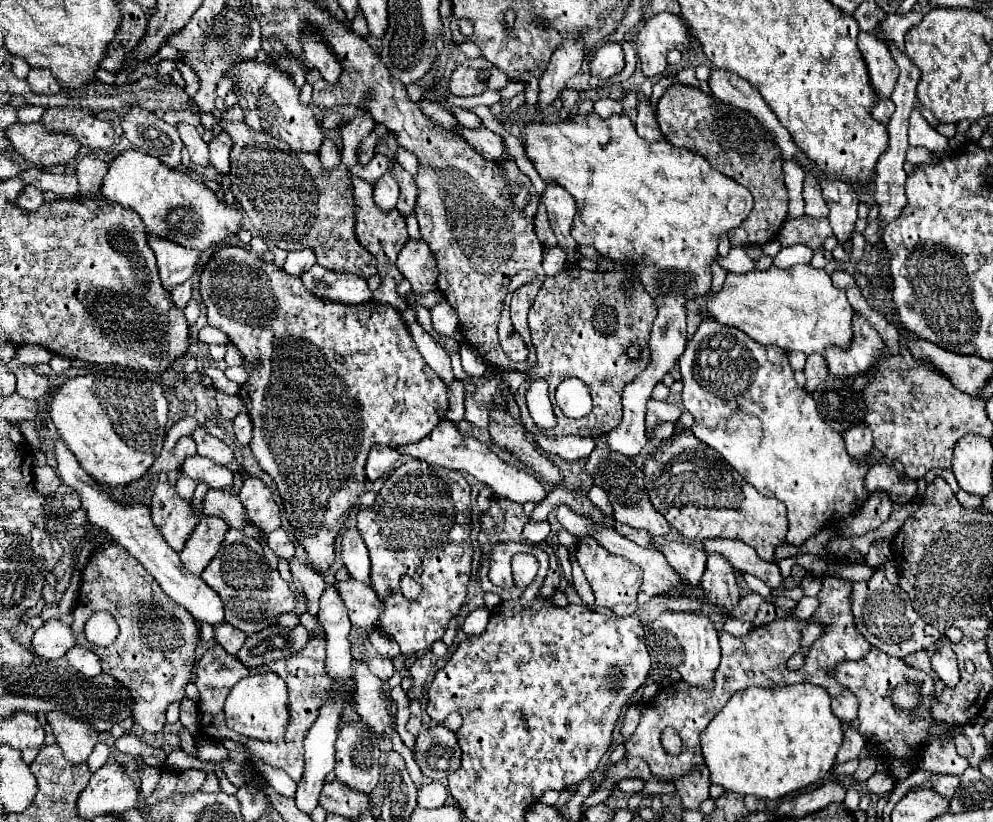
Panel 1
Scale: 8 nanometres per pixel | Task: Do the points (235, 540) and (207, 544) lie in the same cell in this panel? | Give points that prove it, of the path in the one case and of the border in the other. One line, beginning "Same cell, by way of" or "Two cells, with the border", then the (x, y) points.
Two cells, with the border (200, 576), (210, 564), (210, 561), (216, 556), (216, 553), (218, 553), (226, 531), (229, 528)

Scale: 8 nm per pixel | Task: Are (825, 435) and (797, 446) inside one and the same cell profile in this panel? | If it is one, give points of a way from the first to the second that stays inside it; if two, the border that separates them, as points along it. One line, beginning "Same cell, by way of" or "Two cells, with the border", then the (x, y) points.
Same cell, by way of (811, 442)

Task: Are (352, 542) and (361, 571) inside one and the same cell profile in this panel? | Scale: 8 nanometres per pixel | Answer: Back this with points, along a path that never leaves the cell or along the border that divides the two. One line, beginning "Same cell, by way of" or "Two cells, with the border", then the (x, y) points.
Same cell, by way of (360, 554)

